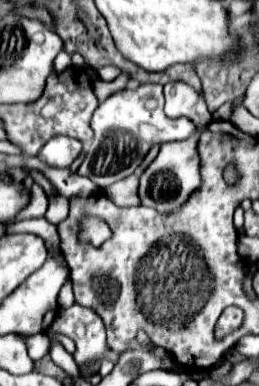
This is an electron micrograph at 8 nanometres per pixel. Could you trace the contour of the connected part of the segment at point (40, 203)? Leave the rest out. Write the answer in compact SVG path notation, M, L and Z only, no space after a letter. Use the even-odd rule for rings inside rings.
M33 183L31 185L31 207L25 207L25 215L21 215L21 219L25 219L25 217L43 217L45 215L45 209L47 209L47 195L45 195L45 191L37 185L37 183Z

